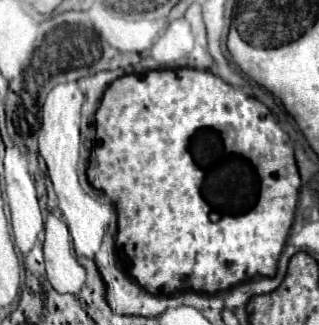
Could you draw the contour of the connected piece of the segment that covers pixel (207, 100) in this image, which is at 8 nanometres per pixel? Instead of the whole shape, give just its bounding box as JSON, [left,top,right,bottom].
[88,68,300,296]

